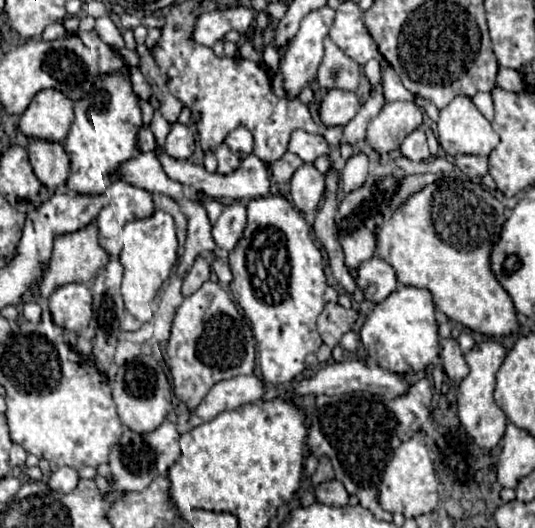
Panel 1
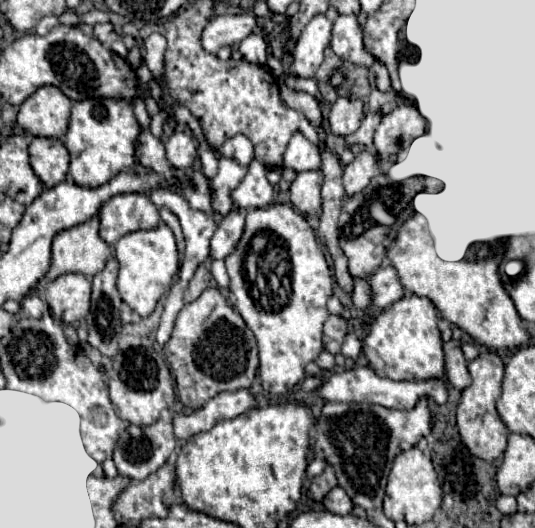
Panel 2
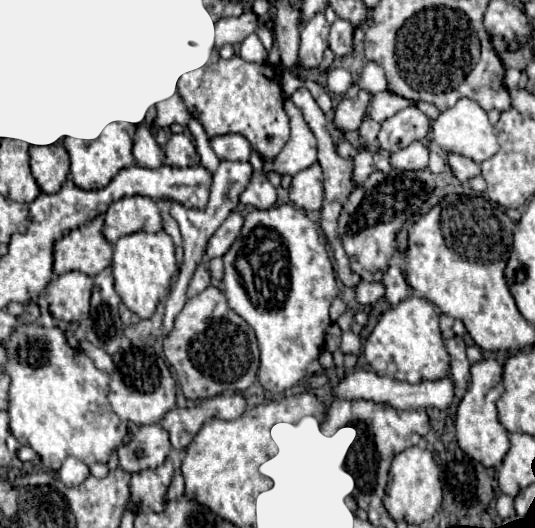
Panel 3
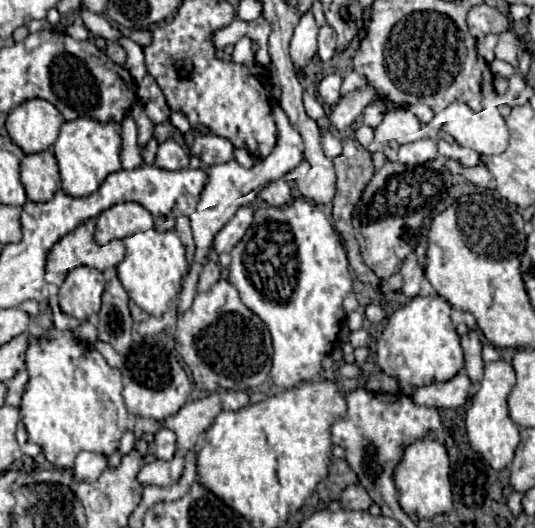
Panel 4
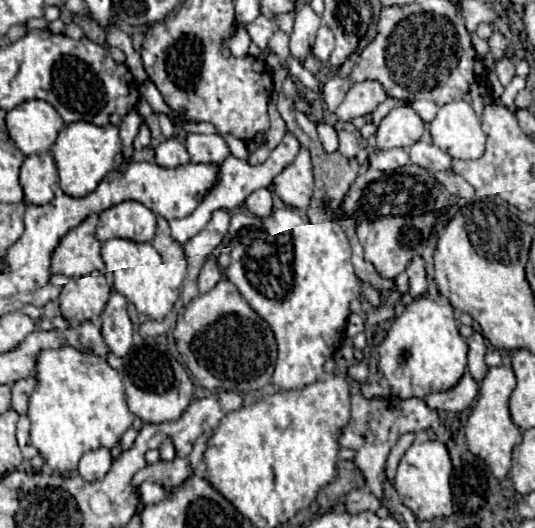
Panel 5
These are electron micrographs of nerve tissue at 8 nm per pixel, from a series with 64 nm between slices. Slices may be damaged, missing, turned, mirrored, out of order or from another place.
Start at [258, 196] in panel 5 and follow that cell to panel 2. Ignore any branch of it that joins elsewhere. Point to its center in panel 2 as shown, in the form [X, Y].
[256, 191]

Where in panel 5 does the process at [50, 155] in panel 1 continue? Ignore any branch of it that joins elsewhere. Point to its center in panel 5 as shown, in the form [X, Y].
[38, 173]

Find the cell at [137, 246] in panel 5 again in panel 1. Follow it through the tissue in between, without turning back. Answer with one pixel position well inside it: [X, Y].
[149, 246]

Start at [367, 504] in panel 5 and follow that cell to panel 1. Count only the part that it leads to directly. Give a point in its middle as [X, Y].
[333, 494]

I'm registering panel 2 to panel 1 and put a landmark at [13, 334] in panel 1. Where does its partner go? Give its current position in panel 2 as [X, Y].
[12, 326]

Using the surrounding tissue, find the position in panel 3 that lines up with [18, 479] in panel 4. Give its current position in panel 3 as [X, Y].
[7, 484]

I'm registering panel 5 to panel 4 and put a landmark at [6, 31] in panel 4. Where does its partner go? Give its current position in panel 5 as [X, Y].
[5, 28]

